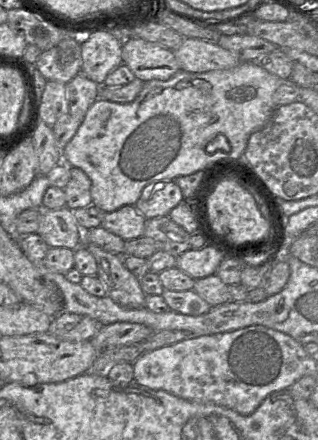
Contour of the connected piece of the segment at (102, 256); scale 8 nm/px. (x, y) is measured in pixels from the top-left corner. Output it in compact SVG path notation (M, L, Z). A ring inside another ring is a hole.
M92 243L85 245L96 260L96 276L103 283L106 295L125 308L144 307L146 294L139 278L124 265L124 256L103 250Z

